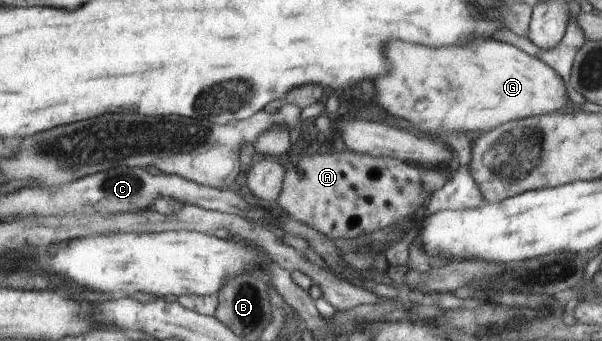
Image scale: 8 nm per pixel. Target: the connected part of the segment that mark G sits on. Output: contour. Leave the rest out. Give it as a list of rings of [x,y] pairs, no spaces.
[[[474,38],[465,44],[430,47],[386,41],[386,57],[390,57],[390,73],[382,81],[374,81],[374,99],[388,114],[411,123],[423,132],[488,132],[511,120],[545,115],[570,109],[562,77],[536,56],[492,38]]]

